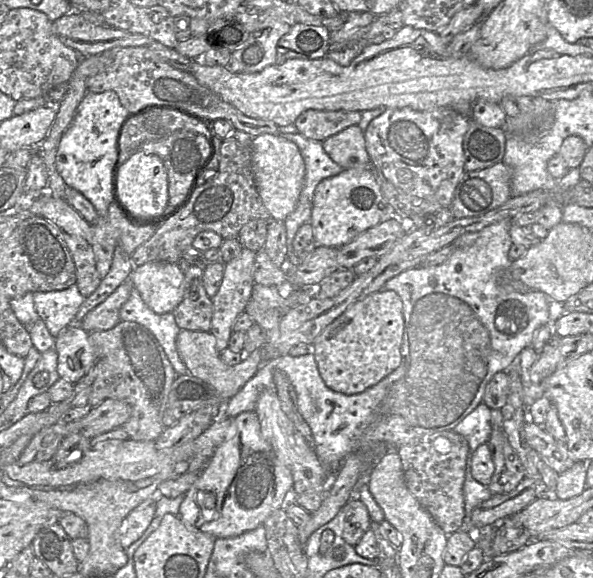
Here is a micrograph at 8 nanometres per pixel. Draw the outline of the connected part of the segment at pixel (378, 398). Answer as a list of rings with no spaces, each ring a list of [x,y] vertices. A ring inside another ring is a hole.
[[[503,219],[479,232],[466,233],[452,243],[454,251],[444,263],[430,267],[417,266],[403,271],[384,284],[382,290],[395,291],[402,300],[404,334],[400,366],[376,385],[359,394],[335,392],[323,381],[313,353],[298,357],[287,354],[266,360],[260,366],[257,373],[226,402],[227,416],[234,418],[242,412],[254,411],[260,393],[265,389],[275,389],[274,372],[283,371],[295,389],[298,411],[312,431],[313,449],[332,477],[340,469],[344,458],[360,449],[384,444],[391,450],[396,450],[421,435],[452,430],[464,436],[469,445],[470,456],[463,485],[467,522],[473,509],[492,497],[488,486],[476,481],[471,474],[471,455],[478,446],[488,443],[493,428],[493,410],[483,403],[485,387],[496,373],[508,369],[524,348],[531,345],[540,354],[555,335],[550,323],[552,299],[537,290],[519,293],[509,284],[515,281],[508,271],[512,264],[508,256],[512,245],[509,234],[511,225],[512,220]],[[511,322],[514,327],[525,322],[526,327],[511,332]]]

